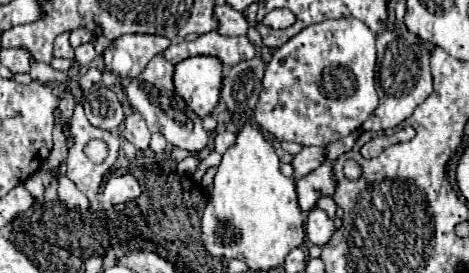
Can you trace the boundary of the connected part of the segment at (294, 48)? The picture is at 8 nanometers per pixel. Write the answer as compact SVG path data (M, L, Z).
M328 19L306 27L288 43L272 53L262 79L262 91L254 109L254 119L260 129L272 133L278 141L294 141L300 145L326 147L356 129L378 107L378 93L374 85L376 69L376 35L358 19Z

